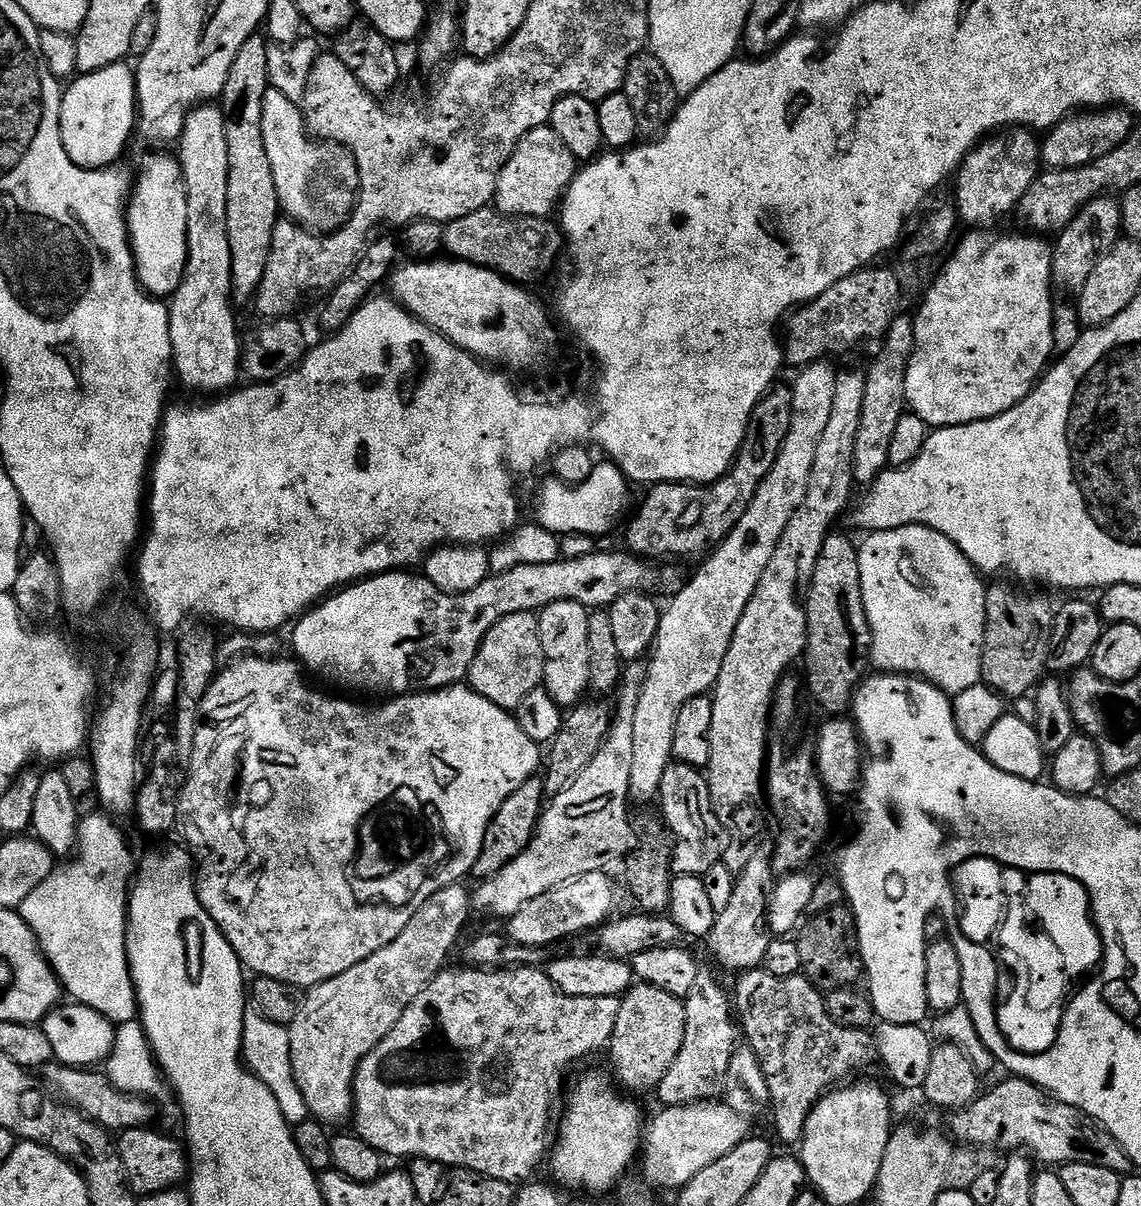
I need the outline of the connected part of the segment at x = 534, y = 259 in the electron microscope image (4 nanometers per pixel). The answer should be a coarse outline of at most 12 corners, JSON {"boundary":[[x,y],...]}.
{"boundary":[[492,206],[444,225],[453,261],[532,286],[565,248],[551,219]]}

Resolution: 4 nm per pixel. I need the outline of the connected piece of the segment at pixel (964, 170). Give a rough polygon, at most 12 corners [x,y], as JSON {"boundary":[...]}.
{"boundary":[[1035,131],[972,149],[954,177],[961,225],[988,230],[1042,171]]}

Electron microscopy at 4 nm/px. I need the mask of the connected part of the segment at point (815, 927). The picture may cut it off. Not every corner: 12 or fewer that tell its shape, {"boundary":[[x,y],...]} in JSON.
{"boundary":[[847,906],[812,916],[796,940],[801,973],[825,994],[865,975]]}

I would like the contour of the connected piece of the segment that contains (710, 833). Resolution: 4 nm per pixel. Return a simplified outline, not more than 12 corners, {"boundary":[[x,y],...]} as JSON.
{"boundary":[[679,762],[658,797],[673,877],[704,877],[730,839],[707,775]]}

